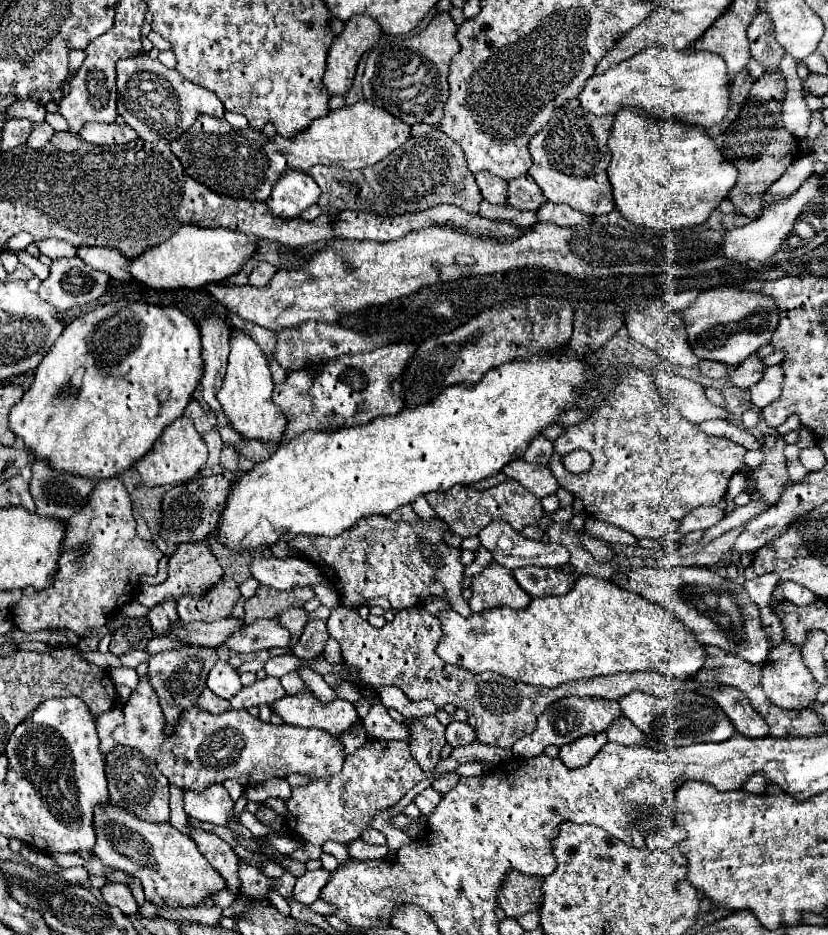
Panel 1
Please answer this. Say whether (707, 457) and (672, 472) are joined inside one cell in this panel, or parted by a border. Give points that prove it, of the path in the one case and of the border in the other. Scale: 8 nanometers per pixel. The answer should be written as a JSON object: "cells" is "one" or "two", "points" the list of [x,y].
{"cells":"one","points":[[691,463]]}

